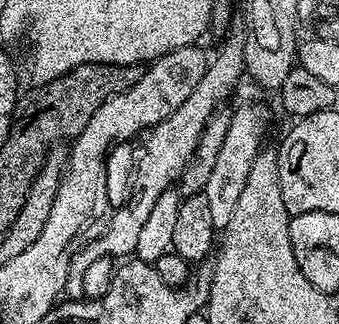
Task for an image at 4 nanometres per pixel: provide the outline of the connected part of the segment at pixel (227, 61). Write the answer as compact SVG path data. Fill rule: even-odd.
M232 22L230 31L222 40L223 48L219 56L212 58L205 69L205 77L197 81L197 89L177 105L177 109L165 121L161 121L156 127L152 127L146 136L147 144L143 147L143 156L135 167L135 183L140 191L128 201L124 207L116 206L111 212L111 218L102 232L96 235L94 241L85 246L71 258L69 265L69 277L65 281L65 295L68 300L82 300L84 288L84 274L103 255L103 251L110 251L114 257L134 256L137 249L137 240L141 229L157 205L157 199L163 191L172 190L179 182L189 157L193 157L193 149L201 141L201 131L205 129L205 121L213 117L213 113L224 106L223 103L235 91L239 78L244 78L247 66L245 65L245 41L247 40L247 29L242 22Z

